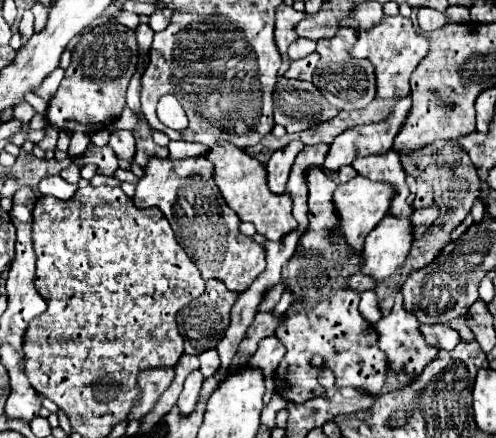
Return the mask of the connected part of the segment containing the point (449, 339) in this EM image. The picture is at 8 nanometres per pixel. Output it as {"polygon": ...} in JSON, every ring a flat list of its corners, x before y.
{"polygon":[[419,325,419,329,427,345,435,349,455,349,459,343,459,333,449,325]]}

